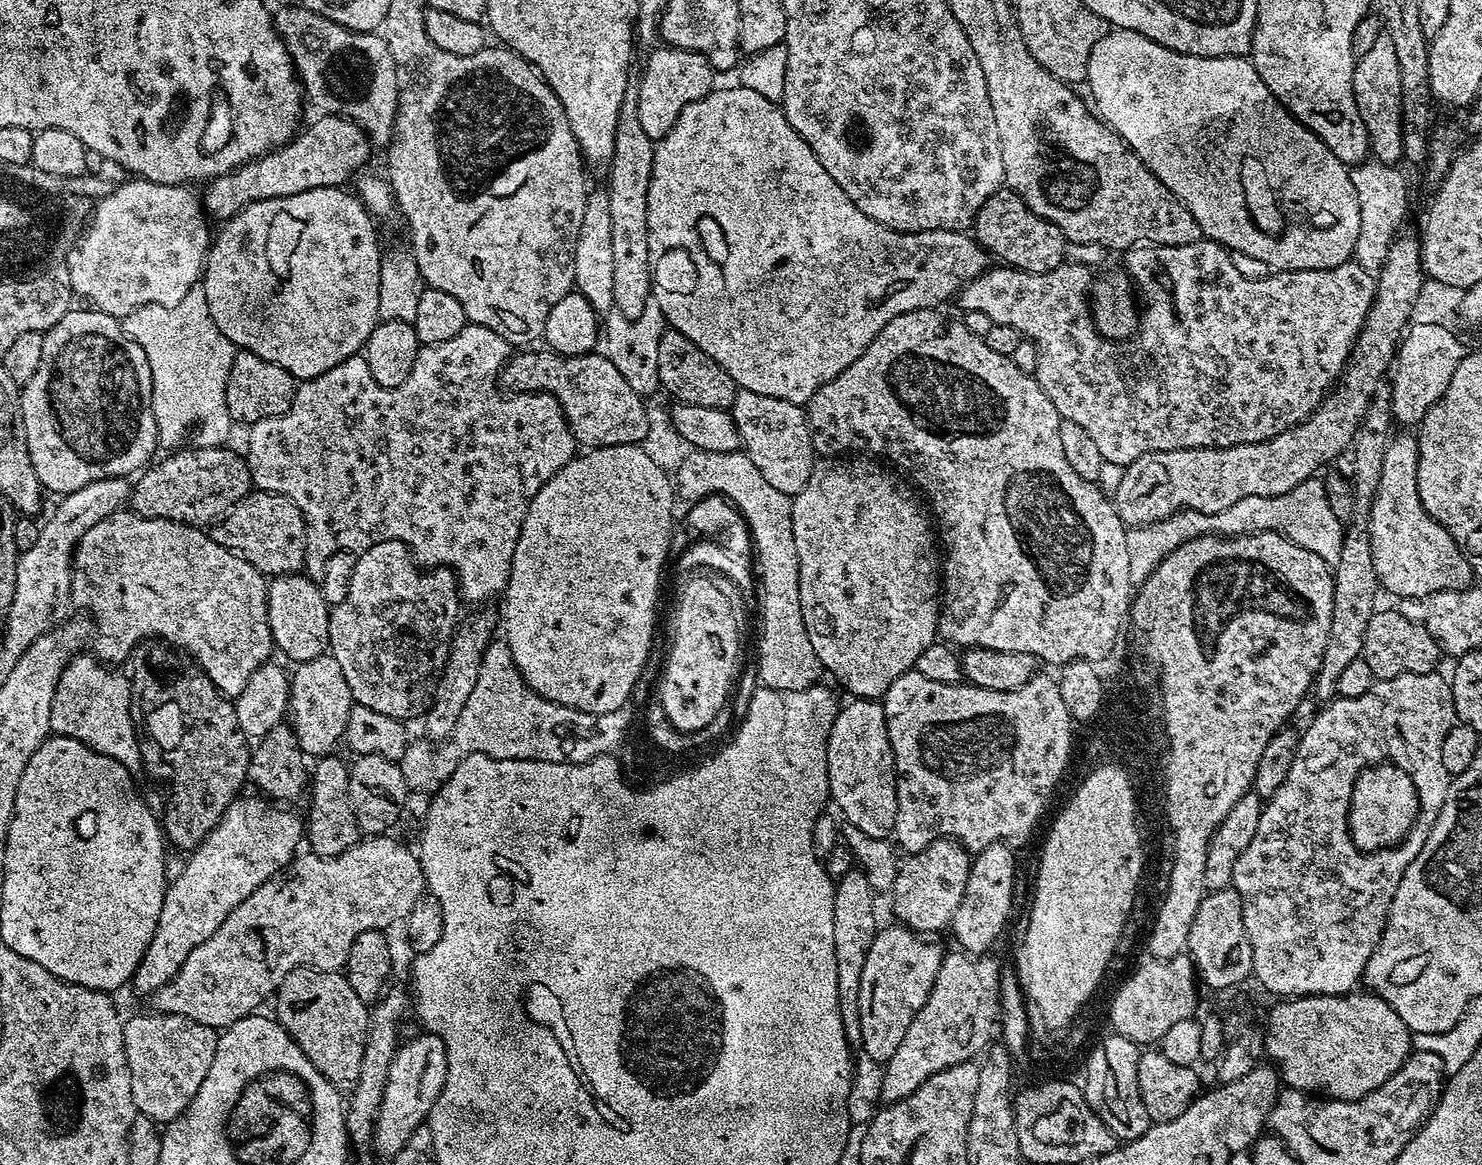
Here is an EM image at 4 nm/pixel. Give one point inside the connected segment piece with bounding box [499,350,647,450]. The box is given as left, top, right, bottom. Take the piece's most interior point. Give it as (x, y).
(602, 410)

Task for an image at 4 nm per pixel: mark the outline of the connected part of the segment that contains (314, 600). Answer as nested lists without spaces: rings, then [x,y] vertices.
[[[307,575],[278,576],[268,585],[268,621],[272,643],[279,651],[281,648],[296,664],[318,658],[329,651],[329,611],[326,598],[322,598],[318,586],[314,586]]]

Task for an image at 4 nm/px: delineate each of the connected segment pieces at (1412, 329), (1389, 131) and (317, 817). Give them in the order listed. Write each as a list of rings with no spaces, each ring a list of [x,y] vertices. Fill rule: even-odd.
[[[1411,323],[1401,337],[1392,374],[1391,410],[1397,425],[1417,427],[1430,406],[1446,392],[1458,363],[1466,355],[1450,326]]]
[[[1386,34],[1374,41],[1374,47],[1358,57],[1352,83],[1358,114],[1366,126],[1371,155],[1384,164],[1401,163],[1404,154],[1404,119],[1402,118],[1402,74],[1398,70],[1398,54],[1394,42]]]
[[[325,754],[319,757],[315,764],[310,772],[312,801],[308,804],[308,816],[306,812],[306,840],[307,843],[312,843],[309,844],[311,851],[320,856],[337,856],[359,844],[362,839],[354,806],[350,802],[349,765],[343,764],[336,754]]]

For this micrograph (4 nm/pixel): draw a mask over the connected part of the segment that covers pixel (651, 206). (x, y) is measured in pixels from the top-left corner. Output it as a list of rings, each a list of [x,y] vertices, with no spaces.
[[[739,86],[719,88],[717,87],[715,90],[707,92],[702,98],[698,98],[698,102],[690,102],[690,106],[686,106],[686,110],[682,110],[682,114],[678,114],[678,122],[674,131],[665,136],[662,141],[662,147],[664,147],[664,152],[662,148],[662,160],[665,160],[664,176],[657,175],[653,179],[652,191],[648,193],[648,209],[646,210],[650,270],[652,271],[652,298],[658,300],[667,327],[671,331],[686,334],[686,338],[690,338],[690,342],[694,342],[694,346],[698,346],[698,350],[702,350],[702,354],[710,354],[710,358],[714,358],[714,362],[718,362],[718,366],[722,366],[722,370],[726,370],[726,374],[730,374],[730,378],[734,378],[737,389],[754,390],[754,394],[766,394],[770,398],[782,398],[786,402],[794,402],[804,406],[819,388],[826,386],[826,382],[830,382],[838,374],[842,374],[842,370],[846,370],[846,366],[850,366],[850,362],[854,362],[854,358],[862,355],[866,346],[870,346],[870,342],[874,342],[874,338],[882,330],[882,326],[886,326],[886,322],[898,318],[898,314],[906,314],[914,310],[939,309],[943,300],[948,300],[951,296],[953,299],[961,288],[967,286],[971,280],[978,278],[986,271],[990,264],[990,257],[967,231],[895,232],[892,228],[874,222],[874,218],[866,218],[866,214],[862,214],[862,210],[858,210],[858,206],[854,206],[854,202],[850,202],[846,190],[842,190],[842,186],[838,186],[838,182],[834,182],[834,178],[830,178],[830,174],[826,174],[826,166],[822,166],[822,162],[818,162],[814,150],[810,150],[810,146],[806,146],[806,142],[800,137],[798,130],[794,130],[794,126],[790,126],[790,122],[784,116],[783,107],[777,101],[762,98],[762,94],[749,88]]]

